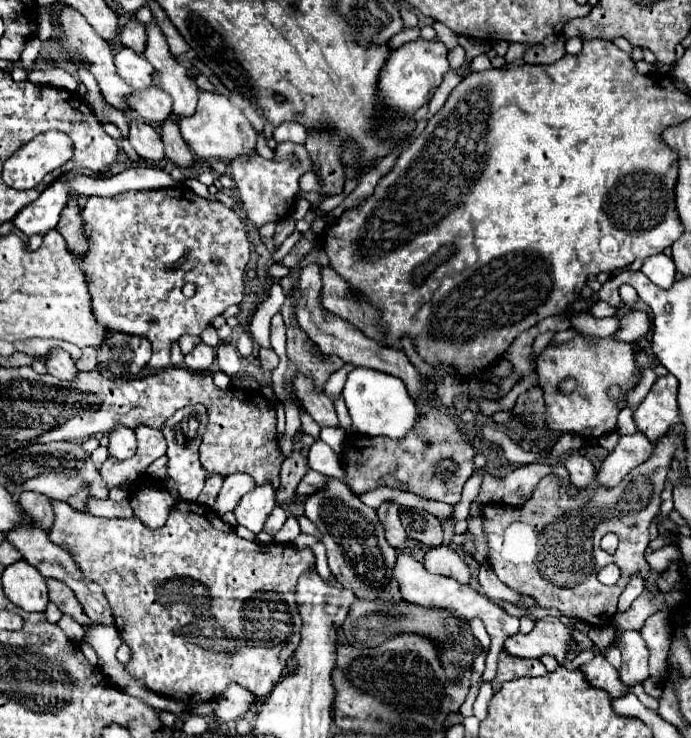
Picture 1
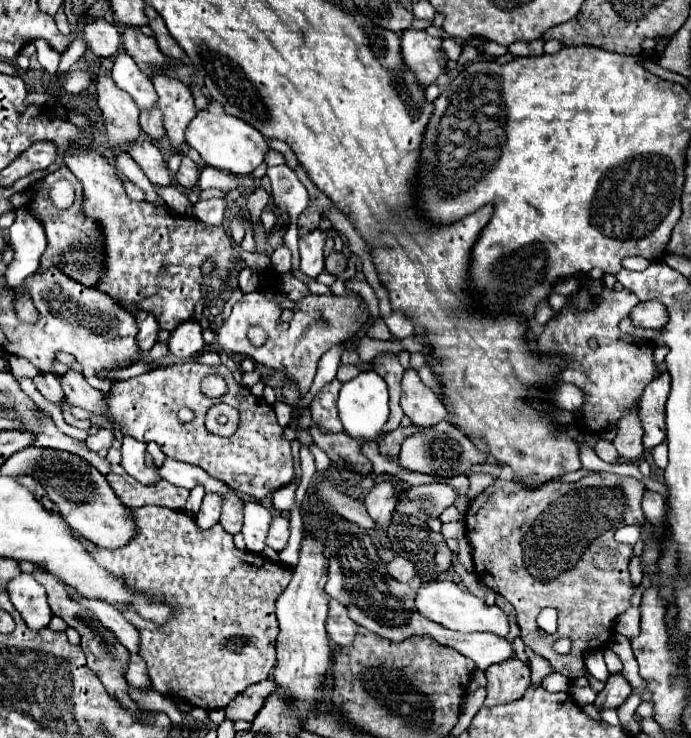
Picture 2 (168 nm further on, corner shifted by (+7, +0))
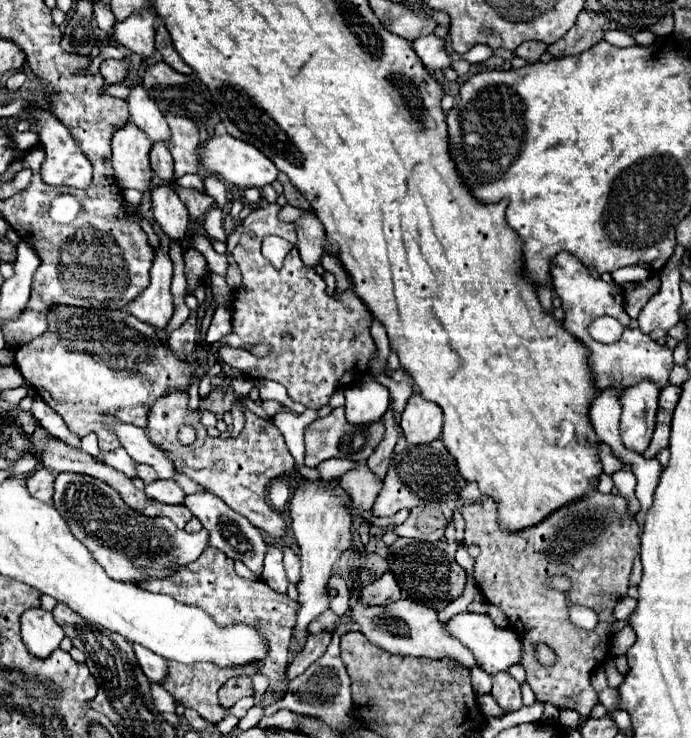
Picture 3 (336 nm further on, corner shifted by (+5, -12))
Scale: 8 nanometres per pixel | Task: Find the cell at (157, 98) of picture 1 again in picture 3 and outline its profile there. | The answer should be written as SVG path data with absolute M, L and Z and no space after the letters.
M155 142L149 158L151 158L151 168L155 176L159 176L163 182L171 182L173 180L173 158L169 154L167 144Z

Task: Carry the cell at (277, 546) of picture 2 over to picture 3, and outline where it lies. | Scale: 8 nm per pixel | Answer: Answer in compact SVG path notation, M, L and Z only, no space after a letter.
M283 546L283 566L285 566L285 572L287 572L287 578L295 584L297 582L297 576L299 576L299 556L295 554L293 548L289 546Z

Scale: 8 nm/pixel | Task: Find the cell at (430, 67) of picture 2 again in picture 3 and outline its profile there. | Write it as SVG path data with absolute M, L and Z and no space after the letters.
M433 34L417 38L413 42L413 50L419 56L419 60L423 62L423 66L429 72L437 72L437 70L447 70L451 68L451 58L445 50L445 42Z

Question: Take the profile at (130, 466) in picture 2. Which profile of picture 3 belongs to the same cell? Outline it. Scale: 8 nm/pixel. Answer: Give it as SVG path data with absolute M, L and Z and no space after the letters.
M155 480L145 486L145 494L163 504L183 504L185 498L185 492L173 480Z

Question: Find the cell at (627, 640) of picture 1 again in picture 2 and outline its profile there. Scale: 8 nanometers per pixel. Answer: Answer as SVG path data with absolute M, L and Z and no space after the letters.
M615 674L615 676L609 676L605 688L597 694L593 704L599 708L599 712L603 708L619 708L629 694L631 694L631 686L627 684L627 680L621 674Z

